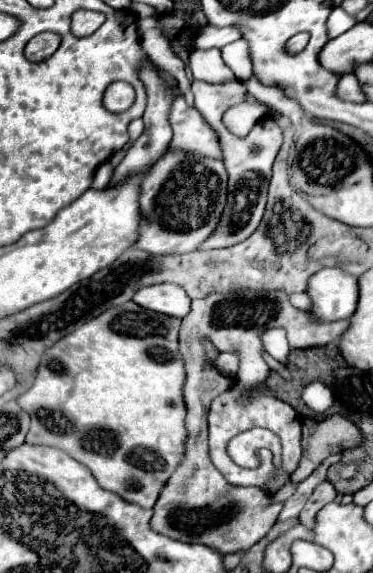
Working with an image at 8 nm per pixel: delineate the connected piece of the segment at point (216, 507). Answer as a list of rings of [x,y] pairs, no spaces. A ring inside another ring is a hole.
[[[205,443],[205,447],[185,449],[183,463],[171,475],[153,507],[151,529],[177,541],[203,543],[227,555],[247,551],[255,545],[261,535],[275,525],[281,509],[283,503],[273,503],[271,495],[259,487],[237,487],[227,483],[227,479],[211,463]]]

